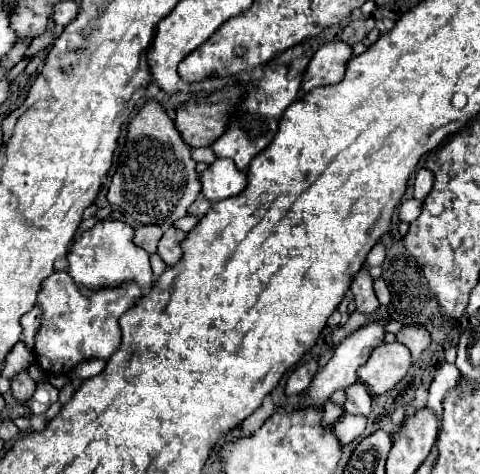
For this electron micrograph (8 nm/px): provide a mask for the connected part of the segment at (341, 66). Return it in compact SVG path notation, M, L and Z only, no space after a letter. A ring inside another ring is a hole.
M342 41L322 45L302 75L302 85L300 85L302 91L342 81L350 57L352 57L352 47Z

